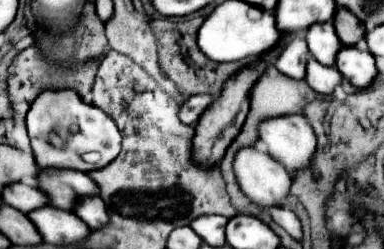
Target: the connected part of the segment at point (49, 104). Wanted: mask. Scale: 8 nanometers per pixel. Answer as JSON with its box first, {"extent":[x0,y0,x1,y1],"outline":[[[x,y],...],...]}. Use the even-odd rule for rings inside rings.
{"extent":[27,89,121,173],"outline":[[[69,89],[41,93],[27,113],[27,131],[35,161],[41,169],[75,169],[69,165],[81,165],[81,171],[89,173],[111,163],[121,151],[121,133],[113,119],[101,109],[83,103],[81,97]],[[51,133],[57,133],[65,147],[51,145]]]}

